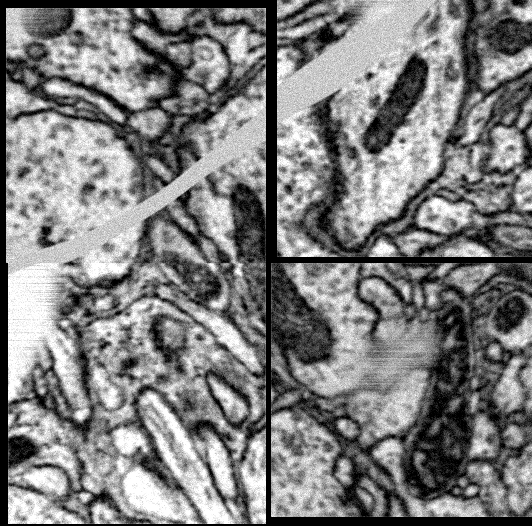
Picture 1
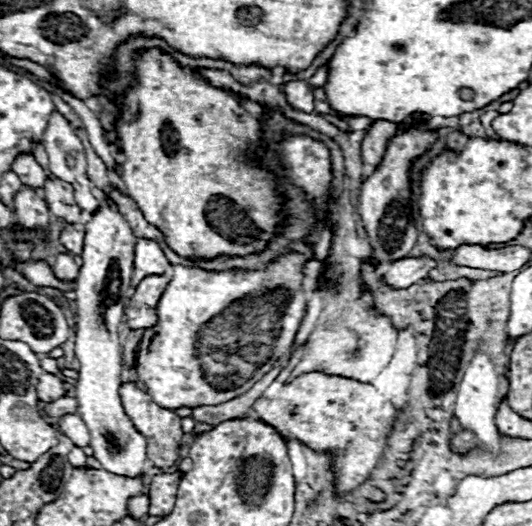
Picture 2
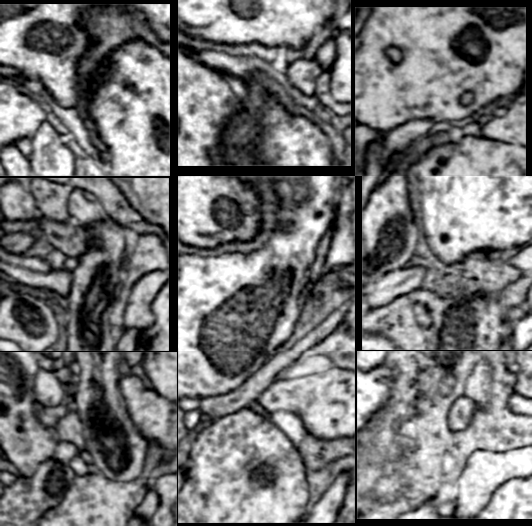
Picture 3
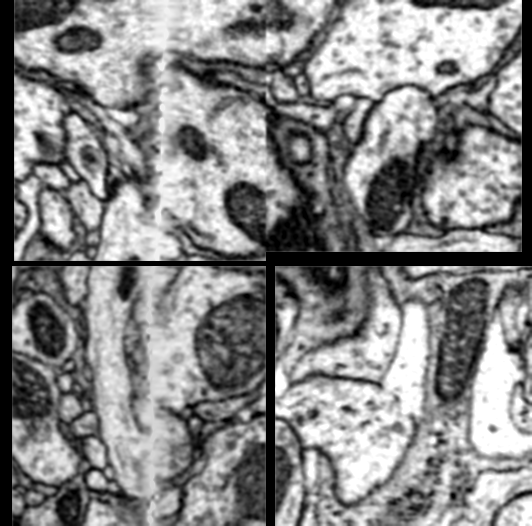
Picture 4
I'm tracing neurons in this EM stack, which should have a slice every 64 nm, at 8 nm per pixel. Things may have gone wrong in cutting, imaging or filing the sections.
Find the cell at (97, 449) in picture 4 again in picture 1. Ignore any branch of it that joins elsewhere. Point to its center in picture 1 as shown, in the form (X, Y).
(485, 440)

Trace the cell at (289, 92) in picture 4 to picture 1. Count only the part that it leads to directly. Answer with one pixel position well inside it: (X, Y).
(211, 68)

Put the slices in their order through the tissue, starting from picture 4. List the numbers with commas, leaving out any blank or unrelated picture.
4, 2, 3, 1

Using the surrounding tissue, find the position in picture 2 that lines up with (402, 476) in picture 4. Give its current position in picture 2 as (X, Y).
(382, 483)

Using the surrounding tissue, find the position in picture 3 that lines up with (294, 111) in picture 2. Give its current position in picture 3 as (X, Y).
(292, 102)

